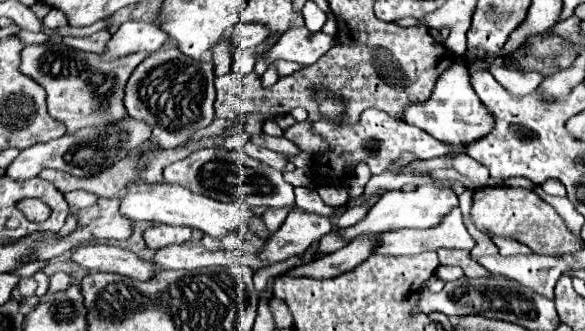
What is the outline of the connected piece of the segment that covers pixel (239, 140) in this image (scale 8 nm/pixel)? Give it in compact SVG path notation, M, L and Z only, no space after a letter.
M239 132L239 134L235 134L235 136L231 136L231 138L225 140L225 148L229 148L229 150L239 148L239 150L241 150L241 148L249 142L249 138L251 138L251 134L247 134L247 132Z

